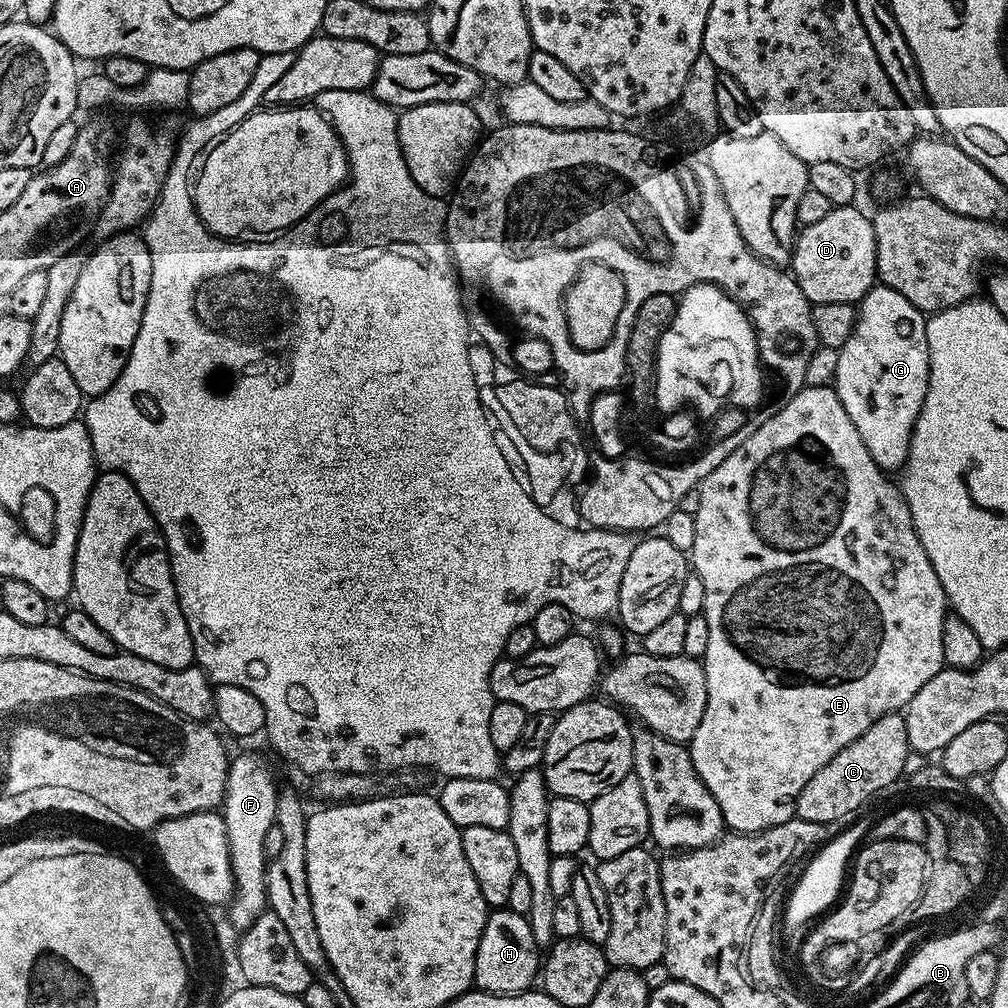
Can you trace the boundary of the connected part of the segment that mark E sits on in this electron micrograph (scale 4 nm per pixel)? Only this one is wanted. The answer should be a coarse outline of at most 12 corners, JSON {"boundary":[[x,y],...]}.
{"boundary":[[835,387],[698,485],[725,825],[945,667],[950,608]]}

